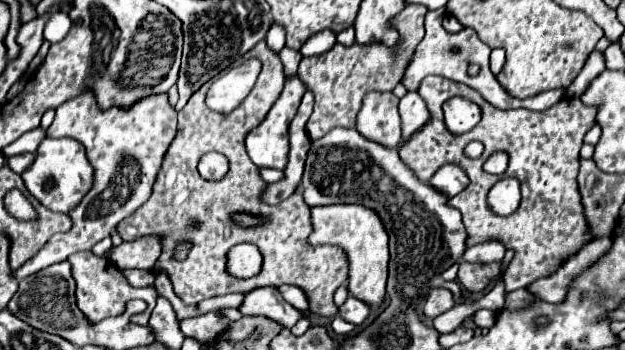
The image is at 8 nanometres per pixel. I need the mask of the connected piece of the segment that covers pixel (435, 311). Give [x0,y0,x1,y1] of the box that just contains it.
[423,289,453,319]

